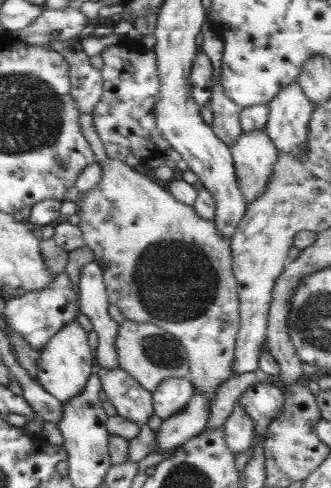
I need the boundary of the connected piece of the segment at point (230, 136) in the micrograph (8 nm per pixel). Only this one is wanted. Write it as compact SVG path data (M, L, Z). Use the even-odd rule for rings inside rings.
M215 77L213 82L213 96L209 102L214 115L211 127L218 133L223 143L235 144L244 132L241 125L241 108L226 95L219 77Z

